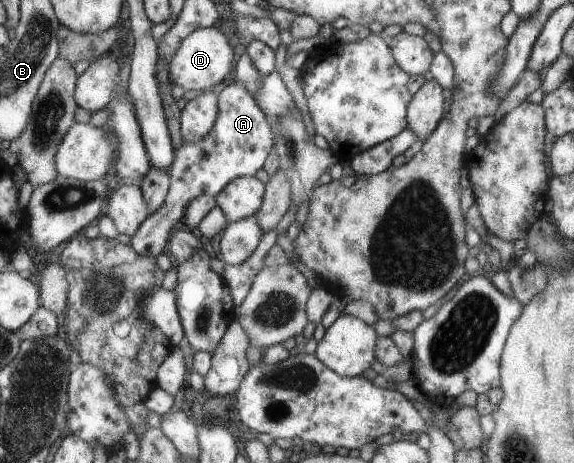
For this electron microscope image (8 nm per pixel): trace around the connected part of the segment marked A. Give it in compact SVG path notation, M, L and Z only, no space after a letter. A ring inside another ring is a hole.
M237 80L223 85L219 95L219 116L216 124L199 143L183 143L175 149L173 162L168 168L170 187L165 202L144 220L130 245L146 257L167 252L167 244L177 228L189 203L202 194L216 196L233 179L253 176L264 166L276 141L267 114L247 88Z

